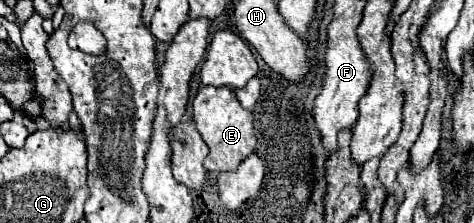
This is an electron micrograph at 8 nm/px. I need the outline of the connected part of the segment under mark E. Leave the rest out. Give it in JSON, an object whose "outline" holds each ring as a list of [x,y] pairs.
{"outline":[[[202,86],[192,100],[194,110],[194,122],[198,132],[202,134],[204,142],[210,148],[210,154],[204,160],[204,168],[210,172],[228,172],[236,170],[238,162],[242,162],[246,156],[250,156],[256,148],[256,136],[254,136],[254,118],[252,112],[240,106],[238,98],[234,96],[234,90],[224,86]]]}

